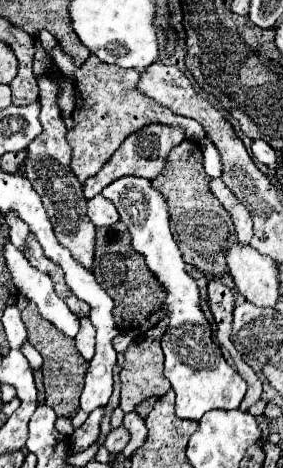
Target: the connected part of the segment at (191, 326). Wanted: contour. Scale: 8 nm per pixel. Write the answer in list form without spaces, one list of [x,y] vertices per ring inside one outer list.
[[[122,176],[108,184],[102,194],[114,202],[120,218],[132,234],[132,248],[146,258],[148,268],[168,292],[164,306],[170,316],[170,324],[162,338],[162,350],[166,356],[164,374],[176,392],[176,416],[200,420],[204,412],[214,408],[238,408],[246,394],[246,380],[224,360],[220,346],[212,340],[212,324],[202,310],[198,284],[184,270],[182,254],[170,230],[166,198],[162,198],[162,192],[152,186],[152,180],[138,176]]]

